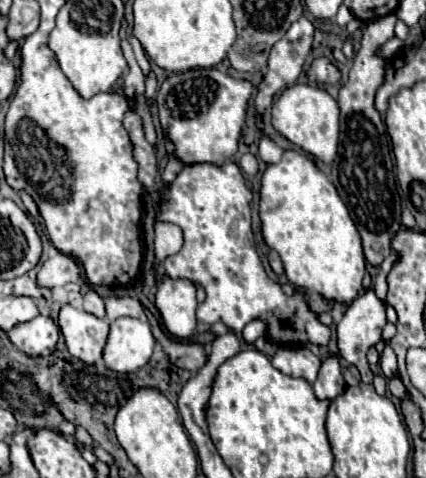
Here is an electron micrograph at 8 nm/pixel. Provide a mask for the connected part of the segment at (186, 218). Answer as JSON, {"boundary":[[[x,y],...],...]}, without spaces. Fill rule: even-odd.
{"boundary":[[[227,161],[221,167],[213,163],[185,165],[169,185],[169,201],[161,207],[161,219],[183,229],[185,243],[179,253],[165,259],[165,271],[173,279],[197,281],[205,287],[205,301],[197,305],[197,319],[203,323],[223,323],[241,333],[245,323],[261,317],[273,343],[281,345],[327,345],[329,327],[317,321],[307,303],[297,295],[287,301],[281,287],[271,281],[261,265],[253,245],[251,229],[251,191],[237,163]]]}

